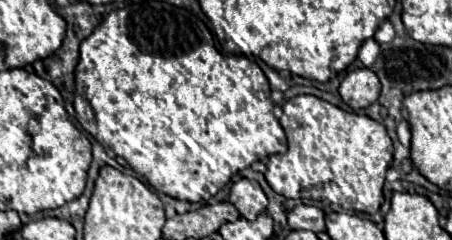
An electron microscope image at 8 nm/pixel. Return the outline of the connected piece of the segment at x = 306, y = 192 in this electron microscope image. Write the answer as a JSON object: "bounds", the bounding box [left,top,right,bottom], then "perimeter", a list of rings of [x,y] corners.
{"bounds":[266,94,392,214],"perimeter":[[[300,94],[282,104],[282,116],[280,124],[288,138],[288,150],[286,154],[272,154],[266,164],[266,182],[270,188],[286,198],[302,198],[302,200],[328,200],[332,204],[338,204],[342,208],[352,208],[356,212],[374,214],[378,212],[384,196],[384,176],[392,162],[392,140],[384,128],[384,124],[368,118],[366,114],[346,112],[326,100],[320,100],[312,94]]]}

